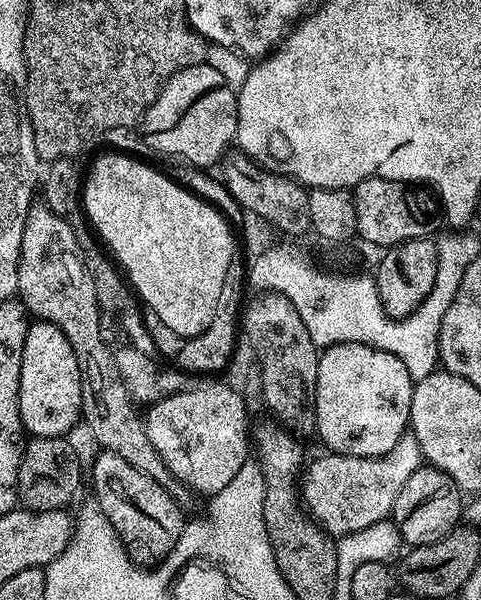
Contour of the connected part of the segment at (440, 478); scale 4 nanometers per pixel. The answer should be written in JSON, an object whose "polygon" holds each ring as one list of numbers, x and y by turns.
{"polygon":[[421,465,405,481,401,493,397,493,393,522,400,540,407,542,408,548,421,545,433,545,433,541,441,541,455,527,460,526,465,515,465,499,459,487,446,473,430,465]]}

